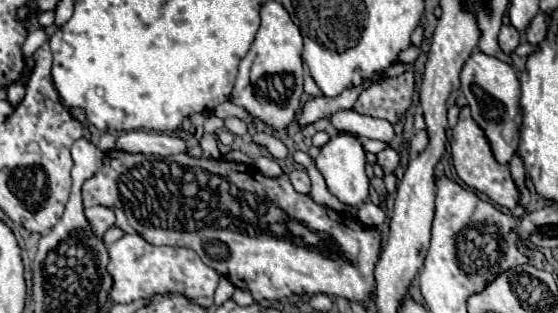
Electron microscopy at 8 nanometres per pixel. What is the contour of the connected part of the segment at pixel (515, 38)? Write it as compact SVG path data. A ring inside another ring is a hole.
M503 25L499 31L499 47L505 53L513 53L513 49L519 45L521 41L521 33L513 27L513 25Z

